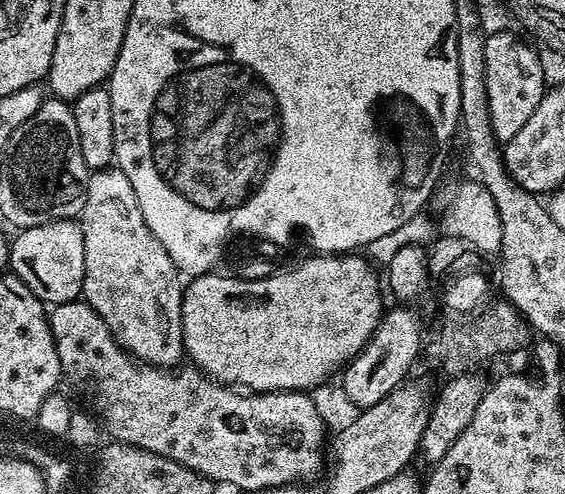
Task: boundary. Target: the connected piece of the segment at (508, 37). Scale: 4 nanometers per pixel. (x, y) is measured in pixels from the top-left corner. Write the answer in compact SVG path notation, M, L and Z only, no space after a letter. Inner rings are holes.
M512 30L494 33L485 42L486 94L489 96L490 126L497 142L514 138L514 134L526 126L546 91L537 49L519 40L514 33Z

